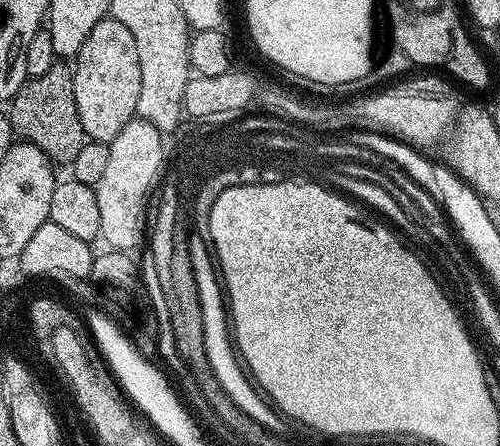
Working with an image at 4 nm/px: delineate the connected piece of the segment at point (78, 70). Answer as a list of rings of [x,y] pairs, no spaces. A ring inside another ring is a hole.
[[[108,18],[97,22],[85,46],[73,57],[71,77],[84,137],[97,144],[110,145],[127,123],[136,119],[137,98],[141,98],[141,58],[137,58],[133,34],[116,20]]]

